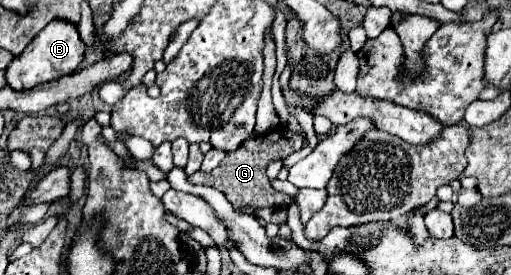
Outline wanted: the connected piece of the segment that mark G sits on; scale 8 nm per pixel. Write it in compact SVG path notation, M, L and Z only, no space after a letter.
M278 124L270 132L246 140L240 146L240 150L228 152L228 156L212 172L202 172L202 170L194 172L192 176L188 176L188 182L218 188L232 202L232 206L246 204L246 206L258 206L258 208L274 208L274 206L286 208L292 204L292 198L272 188L270 180L266 178L266 164L272 158L286 158L288 154L292 154L292 150L296 150L296 146L302 146L302 142L304 142L304 134L292 132L288 126Z

